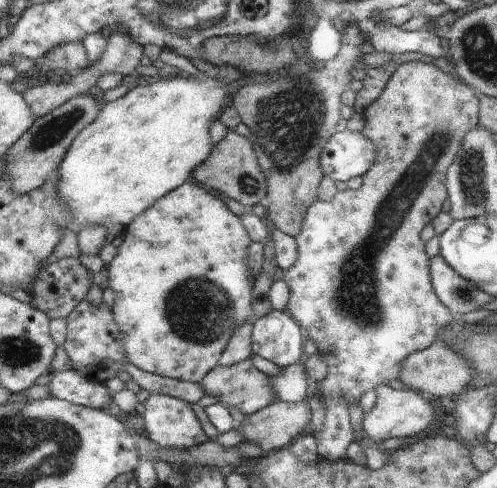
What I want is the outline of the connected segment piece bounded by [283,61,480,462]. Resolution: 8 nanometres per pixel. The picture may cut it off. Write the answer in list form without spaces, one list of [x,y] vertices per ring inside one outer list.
[[[408,61],[398,65],[394,70],[392,78],[388,80],[383,88],[382,94],[378,100],[374,100],[364,113],[365,126],[361,131],[364,138],[370,138],[370,142],[376,144],[376,156],[370,166],[370,170],[363,174],[363,183],[358,190],[346,190],[337,192],[335,198],[328,202],[322,202],[316,199],[315,204],[307,212],[304,219],[303,231],[296,236],[298,260],[290,268],[290,272],[283,272],[284,281],[289,290],[289,298],[286,311],[294,318],[300,326],[304,338],[312,340],[316,344],[317,354],[326,360],[328,372],[326,378],[317,381],[316,394],[320,394],[321,401],[326,404],[326,414],[324,414],[324,423],[318,432],[313,432],[315,438],[317,453],[320,458],[328,462],[338,462],[346,460],[346,448],[348,444],[356,440],[350,423],[350,404],[358,401],[360,396],[367,390],[372,390],[380,384],[388,385],[392,380],[400,378],[403,370],[403,363],[406,362],[407,356],[415,352],[423,351],[431,346],[439,338],[440,332],[455,322],[455,318],[448,308],[438,297],[435,292],[434,282],[431,280],[431,270],[428,270],[428,256],[424,250],[424,242],[420,240],[422,228],[434,220],[434,216],[442,210],[442,202],[449,198],[446,194],[447,178],[446,168],[450,168],[455,162],[463,140],[468,132],[475,131],[478,128],[479,98],[476,92],[464,84],[457,76],[452,76],[450,72],[444,72],[436,64],[425,63],[421,61]]]

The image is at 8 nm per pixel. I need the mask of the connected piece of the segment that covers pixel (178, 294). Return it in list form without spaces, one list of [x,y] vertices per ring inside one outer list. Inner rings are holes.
[[[190,182],[184,183],[182,187],[175,188],[174,191],[164,195],[162,199],[156,200],[155,204],[148,208],[143,215],[140,215],[130,227],[125,228],[123,233],[124,240],[117,248],[117,254],[106,266],[104,273],[108,276],[109,287],[114,290],[115,300],[111,310],[125,336],[128,361],[140,370],[155,375],[193,383],[200,382],[219,365],[223,350],[231,342],[234,330],[238,326],[250,322],[252,316],[254,316],[252,314],[252,284],[255,280],[250,276],[250,266],[248,266],[248,246],[252,243],[251,235],[247,232],[241,218],[230,212],[218,195],[212,196],[212,194],[204,192],[200,186]]]

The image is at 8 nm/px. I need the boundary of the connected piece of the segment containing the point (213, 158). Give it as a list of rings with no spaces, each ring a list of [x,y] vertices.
[[[229,130],[224,140],[216,143],[211,154],[194,170],[194,178],[204,188],[216,191],[218,195],[228,196],[240,204],[255,206],[268,194],[267,178],[255,154],[254,145],[244,135]]]

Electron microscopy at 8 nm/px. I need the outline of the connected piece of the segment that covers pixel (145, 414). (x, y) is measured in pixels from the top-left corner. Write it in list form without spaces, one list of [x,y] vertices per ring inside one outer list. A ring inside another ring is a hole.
[[[150,394],[141,404],[140,412],[145,429],[148,431],[148,438],[152,442],[156,442],[160,448],[170,448],[170,450],[182,452],[208,444],[209,438],[200,426],[196,414],[192,411],[191,404],[183,400],[178,400],[173,396],[164,396],[164,394]]]

